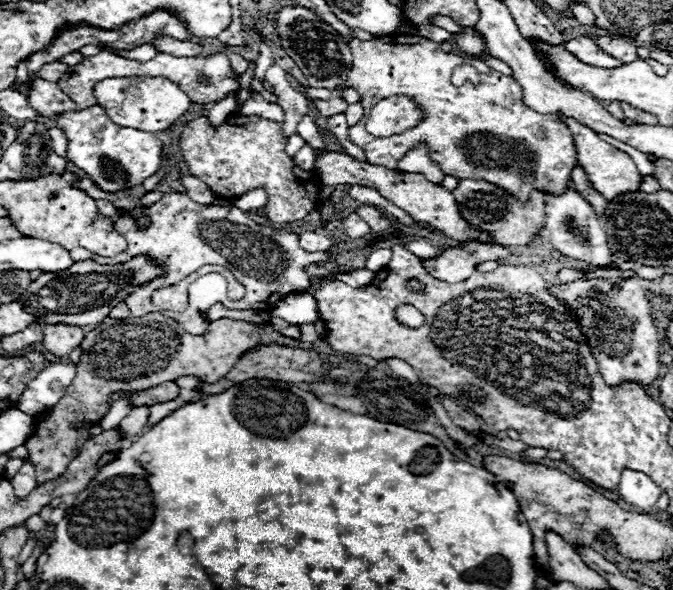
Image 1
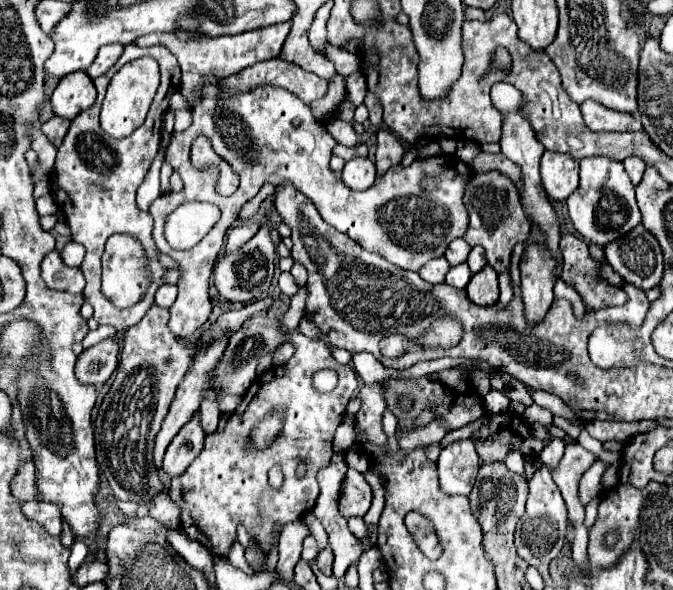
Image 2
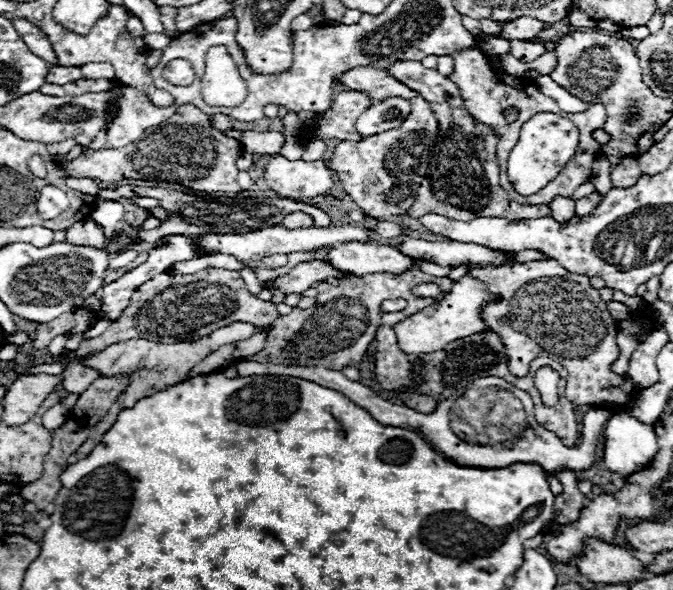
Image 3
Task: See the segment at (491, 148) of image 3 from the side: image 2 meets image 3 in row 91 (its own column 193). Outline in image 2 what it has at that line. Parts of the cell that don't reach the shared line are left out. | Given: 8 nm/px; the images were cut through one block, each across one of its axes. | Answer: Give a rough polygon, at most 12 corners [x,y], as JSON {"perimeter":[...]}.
{"perimeter":[[198,412],[164,454],[164,472],[180,476],[200,454],[206,432]]}

